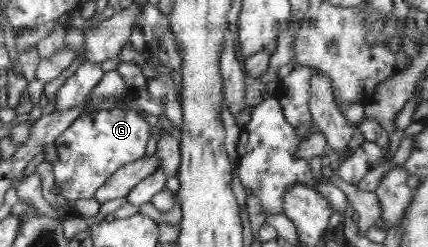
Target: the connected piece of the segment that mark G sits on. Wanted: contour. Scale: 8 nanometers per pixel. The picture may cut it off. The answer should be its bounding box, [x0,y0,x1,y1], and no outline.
[52,106,151,207]

